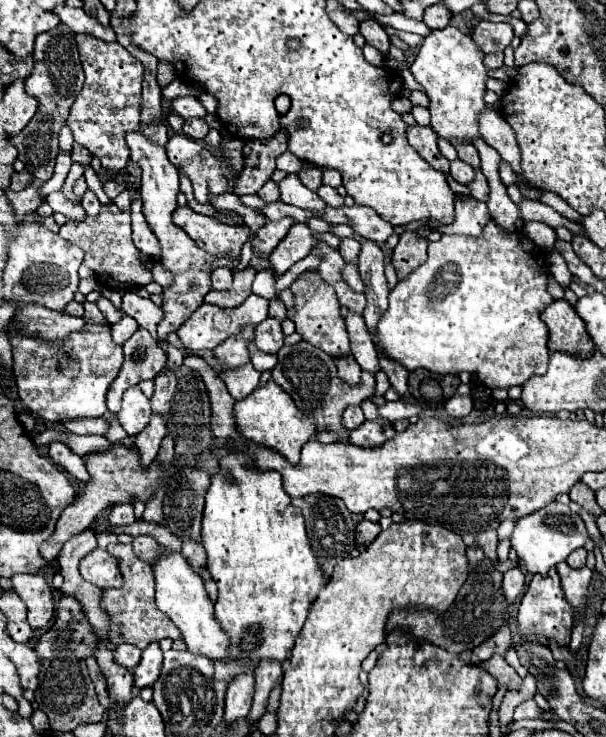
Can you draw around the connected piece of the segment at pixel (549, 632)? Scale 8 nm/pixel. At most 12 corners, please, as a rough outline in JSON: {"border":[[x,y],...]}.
{"border":[[556,568],[534,574],[518,608],[526,638],[570,644],[572,606]]}

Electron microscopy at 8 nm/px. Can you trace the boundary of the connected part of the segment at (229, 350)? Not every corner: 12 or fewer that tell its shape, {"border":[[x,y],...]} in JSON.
{"border":[[254,328],[226,338],[214,348],[216,358],[226,368],[250,362],[248,342]]}

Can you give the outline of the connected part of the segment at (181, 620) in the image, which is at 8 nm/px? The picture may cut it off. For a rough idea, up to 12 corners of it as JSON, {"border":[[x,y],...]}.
{"border":[[180,552],[154,564],[156,606],[188,652],[226,660],[204,580]]}

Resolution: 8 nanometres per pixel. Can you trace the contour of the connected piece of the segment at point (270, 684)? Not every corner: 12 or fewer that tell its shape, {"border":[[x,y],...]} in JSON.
{"border":[[258,664],[250,720],[262,716],[268,694],[282,680],[282,664]]}

